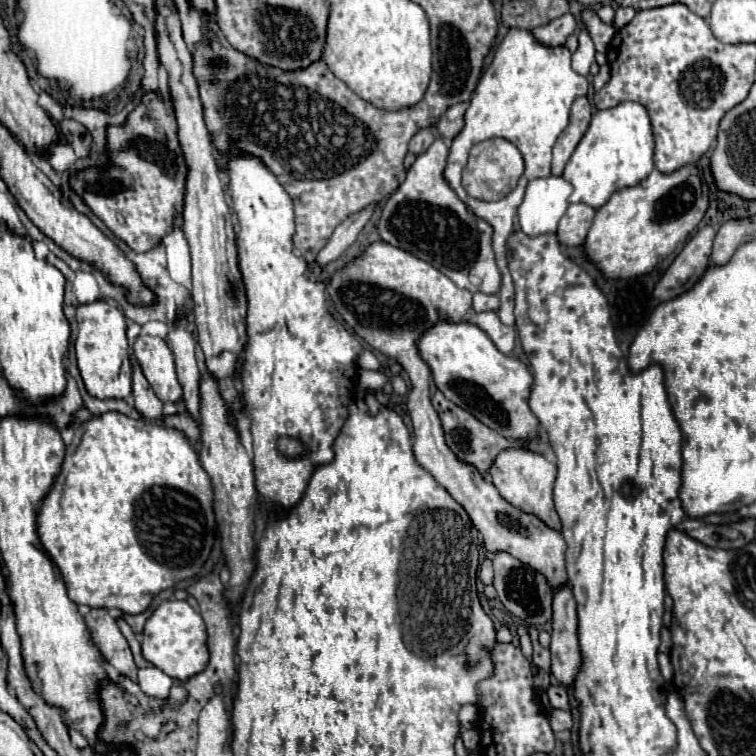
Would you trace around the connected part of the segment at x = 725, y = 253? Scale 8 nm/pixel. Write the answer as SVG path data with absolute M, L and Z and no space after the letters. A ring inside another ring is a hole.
M728 220L728 222L724 222L714 238L710 266L726 264L732 258L732 254L736 252L736 248L744 242L744 238L752 232L752 228L754 228L752 220Z

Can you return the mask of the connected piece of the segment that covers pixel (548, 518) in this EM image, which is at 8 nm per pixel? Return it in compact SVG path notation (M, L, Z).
M506 448L496 458L494 464L488 470L492 484L498 488L500 496L514 504L514 508L538 516L542 522L546 522L550 528L560 528L560 520L554 508L554 482L556 482L556 466L548 462L540 452L534 452L530 448Z

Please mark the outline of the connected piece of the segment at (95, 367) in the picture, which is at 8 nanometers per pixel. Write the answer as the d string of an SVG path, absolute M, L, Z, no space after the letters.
M94 300L76 310L76 358L86 390L98 398L126 398L132 394L132 366L126 340L126 316L112 300Z

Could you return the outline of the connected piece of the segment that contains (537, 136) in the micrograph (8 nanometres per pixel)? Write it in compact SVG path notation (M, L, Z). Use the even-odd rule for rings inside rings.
M512 28L506 34L506 38L502 40L502 44L498 46L492 64L486 68L486 72L478 80L470 106L464 114L464 128L452 140L446 168L444 168L446 182L454 188L458 198L478 218L486 220L494 228L492 248L496 254L498 270L502 274L502 288L498 292L498 296L500 296L498 316L504 324L514 324L514 286L512 286L512 278L508 274L508 262L510 262L508 238L514 234L516 208L522 202L528 180L550 176L552 146L554 146L556 138L562 134L562 130L568 126L568 114L570 114L572 102L578 96L584 96L588 90L588 80L572 70L570 56L572 54L566 46L556 46L556 48L544 46L544 44L536 42L528 30ZM490 138L510 140L520 150L522 158L526 160L526 170L524 170L518 186L498 202L484 202L484 200L470 198L460 184L460 172L468 160L470 148L474 144L490 140Z

